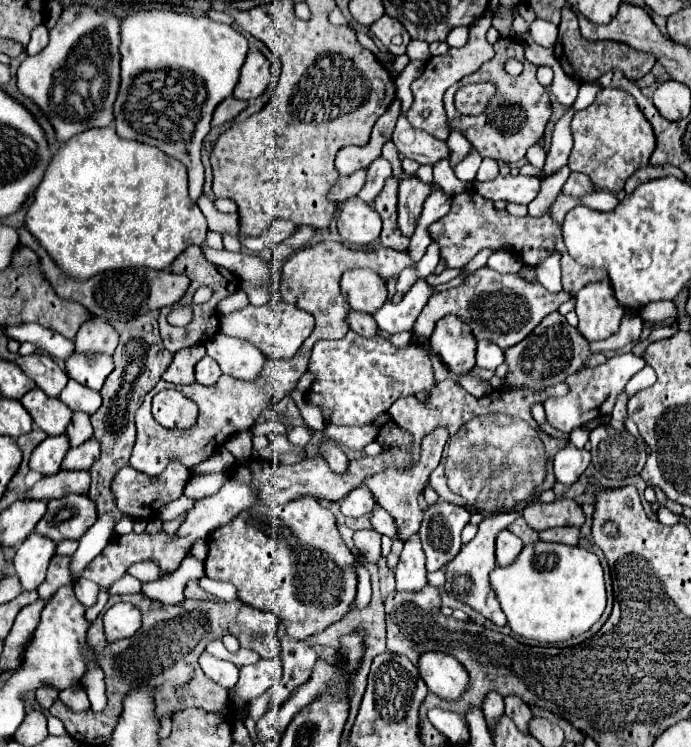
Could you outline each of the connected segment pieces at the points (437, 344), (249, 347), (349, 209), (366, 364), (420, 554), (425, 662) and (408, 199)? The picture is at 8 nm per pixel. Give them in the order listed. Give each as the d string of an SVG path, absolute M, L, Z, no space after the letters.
M448 314L444 316L436 328L434 334L430 336L430 344L432 350L436 352L436 356L440 356L440 360L444 362L444 366L454 374L454 376L462 376L468 374L472 370L472 366L476 364L474 354L476 354L476 340L472 336L472 330L468 328L468 324L464 324L460 318Z
M224 334L212 336L212 340L206 342L206 350L224 374L242 380L256 378L266 362L264 354L254 344L240 338L228 338Z
M350 198L342 206L338 218L338 232L344 242L360 246L370 244L378 240L380 230L382 230L382 220L370 204L360 202L360 198Z
M352 330L340 340L318 340L312 348L306 372L316 376L306 392L308 404L322 410L326 424L336 426L372 424L380 414L388 412L390 404L398 398L428 392L428 388L436 384L430 356L424 356L420 348L408 344L408 348L400 350L386 338L362 338Z
M412 534L406 540L394 574L396 574L396 590L398 592L420 592L428 584L426 556L424 556L424 550L420 548L418 534Z
M426 652L420 658L418 670L428 688L444 700L458 700L468 690L470 676L450 654Z
M408 174L398 182L398 228L404 236L412 236L416 220L422 212L422 204L428 194L437 189L437 185L423 183L416 176Z

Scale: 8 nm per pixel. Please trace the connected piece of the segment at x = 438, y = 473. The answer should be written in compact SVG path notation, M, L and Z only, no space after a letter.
M438 468L438 470L434 470L434 472L430 474L430 486L440 494L440 498L442 498L442 500L448 500L448 502L452 502L452 504L464 504L464 500L462 500L460 496L452 494L452 492L450 492L450 488L446 486L444 468Z

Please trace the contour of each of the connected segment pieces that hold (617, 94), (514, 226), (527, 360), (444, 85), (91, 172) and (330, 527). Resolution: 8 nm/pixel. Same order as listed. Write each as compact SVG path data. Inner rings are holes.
M602 88L586 110L574 114L572 136L574 148L568 158L570 170L588 174L598 190L608 190L614 194L624 188L626 180L638 168L644 168L650 162L656 146L654 130L636 100L632 100L628 92L614 88Z
M462 192L452 196L450 212L434 222L428 228L434 242L440 244L442 258L446 260L448 268L460 268L468 264L482 248L498 250L502 244L510 244L516 250L522 248L544 248L544 250L560 250L564 252L564 244L560 240L562 232L560 226L546 214L544 218L518 218L508 214L506 210L494 208L492 200L486 200L478 192Z
M552 312L546 316L534 332L530 332L522 342L504 350L504 362L508 364L508 374L504 376L502 388L528 386L532 392L542 392L548 386L564 382L568 376L580 372L582 368L594 368L606 360L604 354L592 354L584 336L566 322L564 316Z
M486 10L484 16L476 18L470 26L470 40L466 46L462 48L450 48L450 52L446 56L438 56L438 58L430 58L424 66L424 72L418 80L412 82L412 94L414 94L414 104L408 112L408 122L414 126L414 128L420 128L428 134L432 134L434 138L446 138L450 134L448 126L446 126L446 112L444 112L444 104L442 104L442 98L444 98L444 92L456 84L462 76L474 72L476 68L480 68L480 64L484 60L490 60L494 56L494 48L492 44L486 40L486 32L488 28L492 26L492 18L494 18L494 12L492 10Z
M114 126L90 128L64 142L34 194L34 202L26 214L26 228L44 246L56 266L76 280L88 280L100 272L120 268L146 266L154 270L166 270L176 260L176 256L184 252L184 248L198 244L202 246L208 260L234 272L244 290L258 288L266 282L270 282L274 288L272 292L278 292L280 288L280 270L270 262L242 252L206 248L206 218L188 196L188 176L184 164L176 162L172 156L166 156L162 150L120 138Z
M306 496L304 544L276 544L272 538L268 538L274 518L278 518L278 522L282 522L282 510L278 516L276 516L276 512L270 512L270 508L260 510L260 520L249 520L249 517L245 517L242 513L230 524L214 530L208 540L208 558L204 560L206 576L214 578L214 580L232 582L236 586L241 603L276 614L278 618L286 620L290 636L306 640L308 636L318 634L326 626L344 618L350 604L354 602L356 582L358 582L356 572L354 572L354 554L342 542L342 538L336 530L336 520L334 520L332 512L312 496Z

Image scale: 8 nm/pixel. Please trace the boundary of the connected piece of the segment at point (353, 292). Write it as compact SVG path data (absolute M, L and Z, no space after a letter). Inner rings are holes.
M366 268L344 272L340 288L342 288L342 296L356 312L374 314L378 308L384 306L388 298L384 280L380 280L376 272L368 272Z

